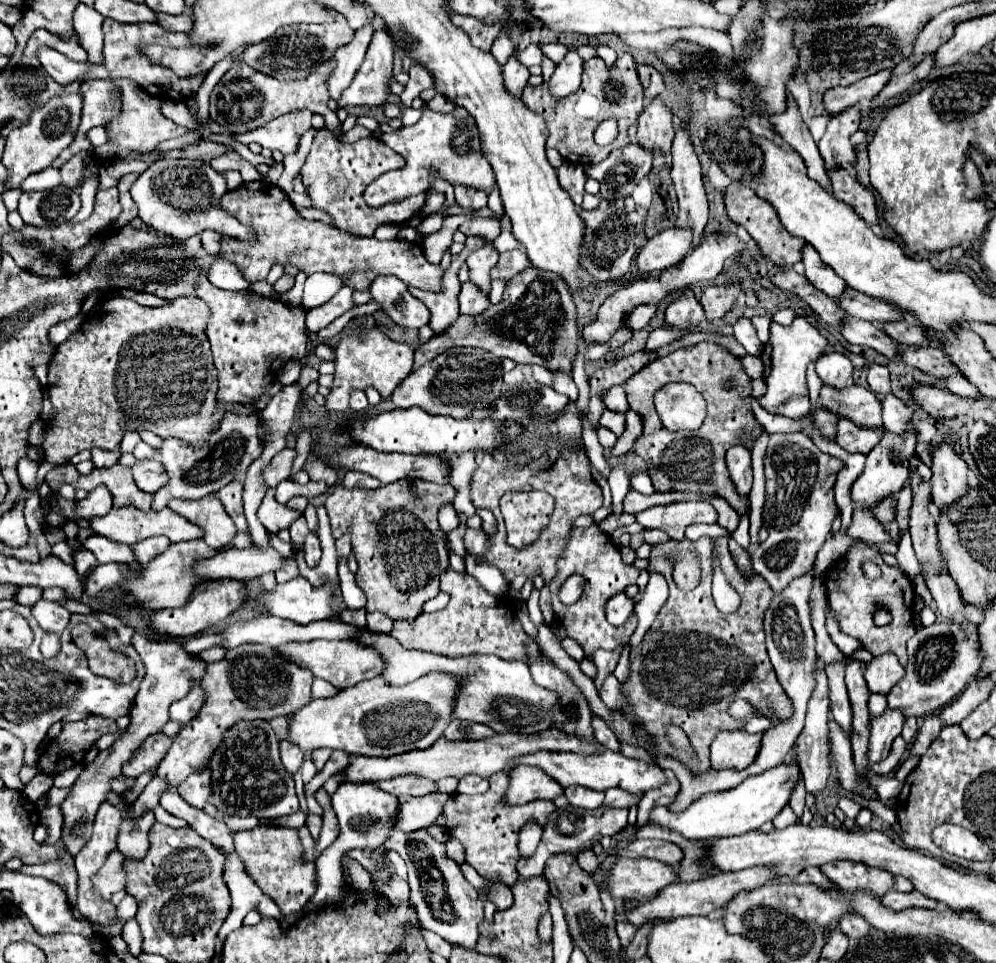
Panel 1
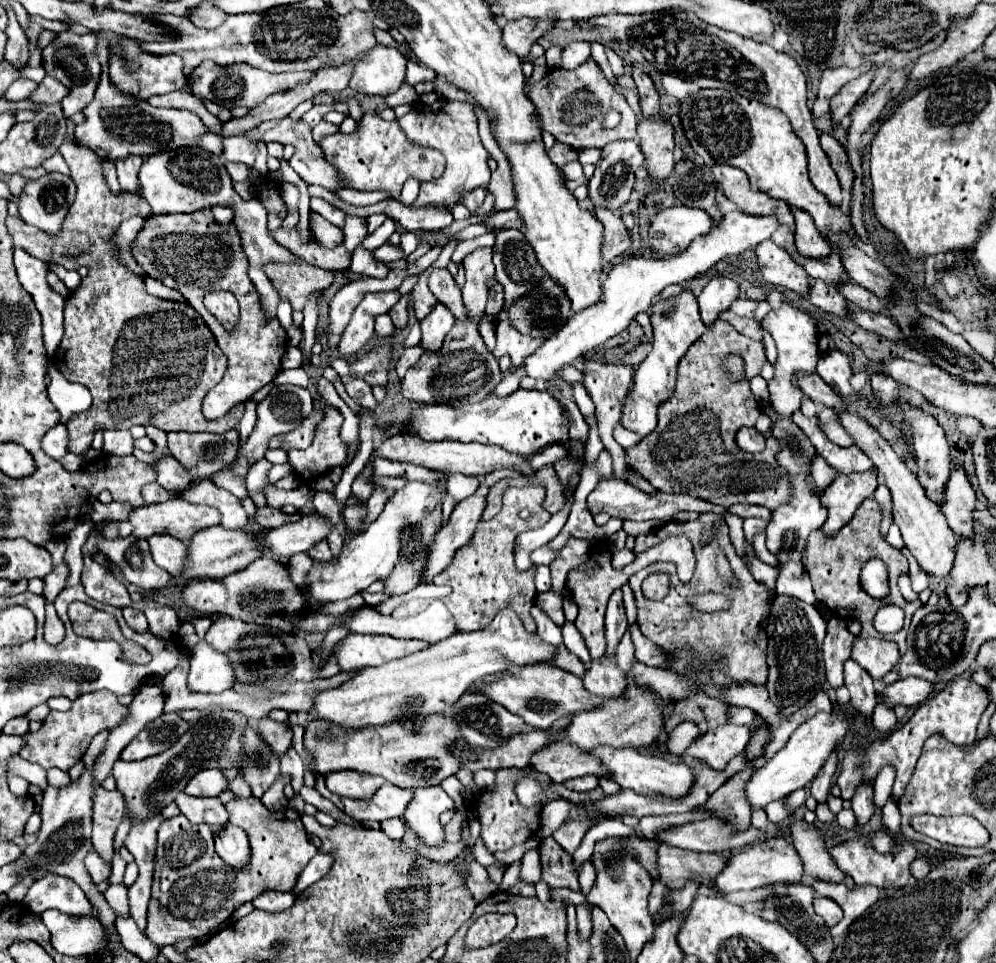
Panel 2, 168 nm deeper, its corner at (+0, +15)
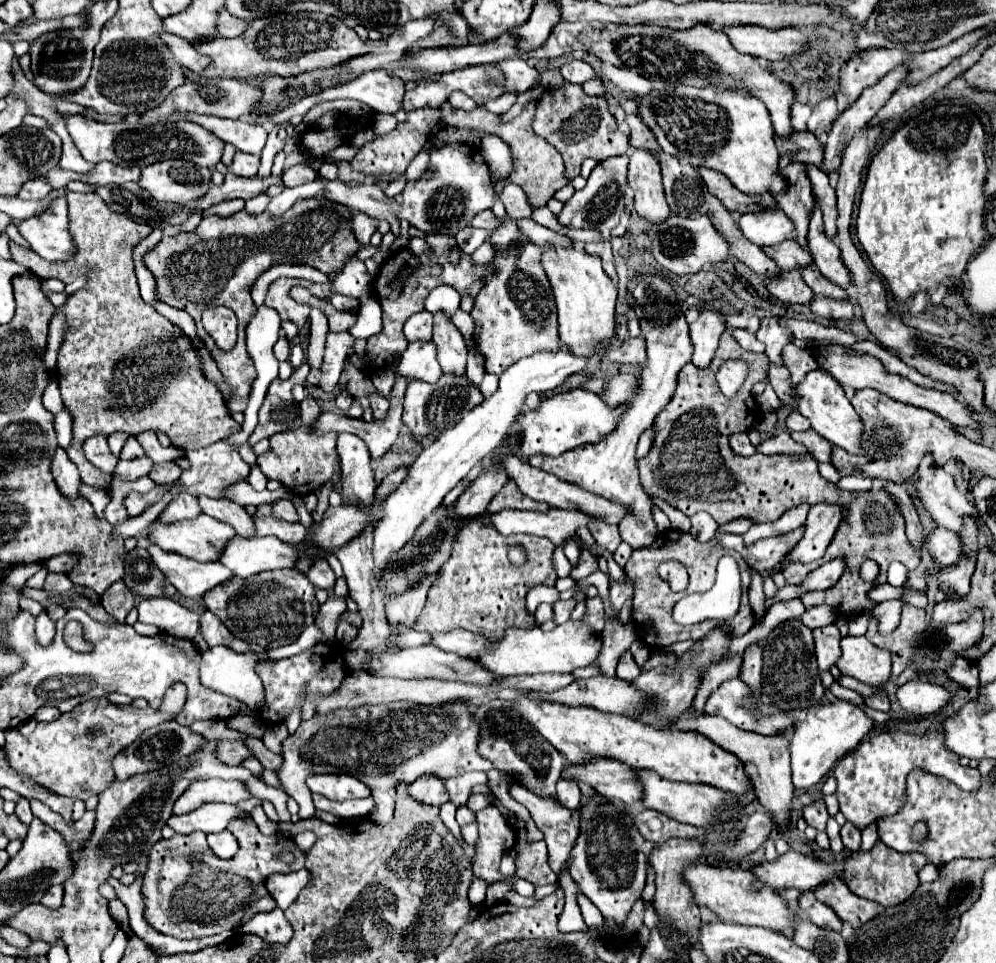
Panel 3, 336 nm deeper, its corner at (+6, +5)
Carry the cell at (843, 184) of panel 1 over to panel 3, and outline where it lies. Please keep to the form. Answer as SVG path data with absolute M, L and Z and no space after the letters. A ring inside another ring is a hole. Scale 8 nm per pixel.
M793 130L791 136L781 138L777 136L777 144L781 144L781 156L779 156L779 166L787 166L789 162L807 162L819 166L823 160L823 146L819 140L809 132L797 132Z

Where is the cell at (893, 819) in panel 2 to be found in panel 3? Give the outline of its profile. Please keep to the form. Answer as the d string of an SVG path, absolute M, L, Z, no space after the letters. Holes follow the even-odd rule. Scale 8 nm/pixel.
M877 840L873 850L857 852L851 858L845 860L845 866L847 866L845 884L849 886L851 892L855 892L861 898L875 900L885 908L887 906L897 906L897 904L905 902L915 892L915 888L919 886L917 874L927 862L929 860L919 852L901 854L901 852L895 852L889 846L885 846L881 840Z

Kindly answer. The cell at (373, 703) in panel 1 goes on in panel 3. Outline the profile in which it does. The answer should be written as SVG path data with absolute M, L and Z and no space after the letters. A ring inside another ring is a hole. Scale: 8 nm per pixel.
M569 620L555 626L551 632L543 632L539 626L529 630L509 628L505 638L495 642L493 650L477 656L477 662L499 676L519 676L519 674L539 674L539 672L565 672L571 674L575 668L591 666L603 648L601 634L585 622Z

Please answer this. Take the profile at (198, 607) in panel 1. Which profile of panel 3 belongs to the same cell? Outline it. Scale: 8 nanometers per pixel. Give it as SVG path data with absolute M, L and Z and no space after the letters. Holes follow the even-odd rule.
M297 568L291 570L273 570L273 572L261 572L257 576L251 578L231 578L227 580L227 584L219 584L213 590L209 590L205 594L205 606L223 620L223 624L241 640L249 642L249 644L257 644L261 648L279 648L279 646L287 646L293 644L301 632L311 626L317 618L317 608L319 602L315 598L315 586L311 586L311 582L307 580L307 576L303 572L299 572Z

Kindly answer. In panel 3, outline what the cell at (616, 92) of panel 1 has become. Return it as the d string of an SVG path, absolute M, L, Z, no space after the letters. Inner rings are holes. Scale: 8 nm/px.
M567 84L563 90L545 90L537 102L537 114L533 120L533 130L539 138L553 144L565 158L565 176L569 180L573 170L581 174L581 164L585 158L607 160L611 156L623 156L629 148L627 136L619 132L615 118L611 116L607 102L603 98L593 98L583 92L577 84Z

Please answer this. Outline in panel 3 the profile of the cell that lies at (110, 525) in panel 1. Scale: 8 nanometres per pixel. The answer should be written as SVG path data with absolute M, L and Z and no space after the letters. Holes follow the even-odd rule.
M201 514L199 518L193 518L193 520L183 520L183 522L175 522L175 524L161 524L161 522L153 522L151 524L151 530L147 530L147 536L157 544L161 546L163 550L171 550L171 552L177 552L181 556L187 556L187 558L193 558L193 560L199 560L199 562L215 562L225 544L235 538L235 530L207 514Z

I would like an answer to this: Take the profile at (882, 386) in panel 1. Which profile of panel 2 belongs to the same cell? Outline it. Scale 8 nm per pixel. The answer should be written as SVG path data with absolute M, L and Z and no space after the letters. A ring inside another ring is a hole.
M883 372L871 376L871 386L873 386L873 394L879 404L889 406L897 400L897 382L893 378L885 376Z

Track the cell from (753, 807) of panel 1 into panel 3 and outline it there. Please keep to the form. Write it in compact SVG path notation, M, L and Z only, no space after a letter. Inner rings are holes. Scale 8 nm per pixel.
M837 700L827 704L817 704L809 710L807 718L797 724L791 740L791 760L793 760L793 784L795 788L811 788L835 766L843 754L849 754L863 738L873 730L873 720L853 702Z

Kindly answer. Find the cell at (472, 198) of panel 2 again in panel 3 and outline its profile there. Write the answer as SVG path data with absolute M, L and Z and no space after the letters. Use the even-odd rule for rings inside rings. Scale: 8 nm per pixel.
M485 210L483 214L477 214L473 218L473 222L471 222L471 226L475 226L475 228L487 228L487 230L495 230L501 224L503 224L503 220L499 220L491 210Z

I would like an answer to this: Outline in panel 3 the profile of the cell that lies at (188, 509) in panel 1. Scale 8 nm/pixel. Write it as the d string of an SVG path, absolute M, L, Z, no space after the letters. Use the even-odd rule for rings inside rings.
M199 498L199 504L207 516L213 516L219 522L231 524L237 530L237 536L251 538L255 534L253 516L247 514L245 506L233 500L217 500L217 498Z

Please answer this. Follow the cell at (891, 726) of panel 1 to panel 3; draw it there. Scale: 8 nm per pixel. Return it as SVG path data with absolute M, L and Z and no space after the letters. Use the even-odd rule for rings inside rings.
M911 680L903 684L897 692L897 702L901 708L913 716L927 716L941 712L947 704L951 704L955 694L939 684L927 680Z

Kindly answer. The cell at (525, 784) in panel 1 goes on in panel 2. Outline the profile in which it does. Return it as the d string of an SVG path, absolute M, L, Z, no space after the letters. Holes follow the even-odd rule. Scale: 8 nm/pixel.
M557 742L533 752L529 766L543 774L551 772L549 778L557 784L585 774L601 776L601 764L597 764L597 760L593 760L587 752L577 750L577 746L567 742Z

